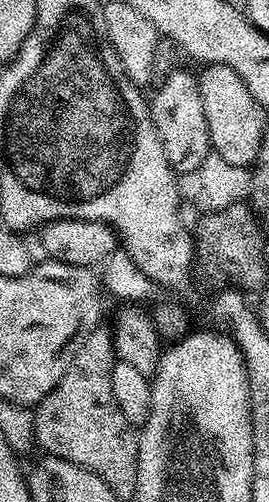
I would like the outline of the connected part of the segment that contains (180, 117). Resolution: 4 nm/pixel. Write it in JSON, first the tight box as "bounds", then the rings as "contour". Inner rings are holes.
{"bounds":[150,67,212,174],"contour":[[[182,67],[162,78],[163,86],[150,98],[151,118],[159,132],[165,155],[176,174],[194,174],[202,166],[208,153],[212,152],[209,125],[206,122],[205,106],[199,90],[199,78],[195,73],[186,73]]]}

